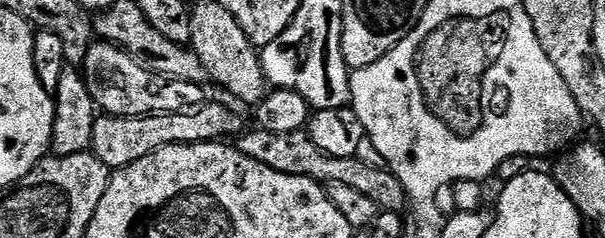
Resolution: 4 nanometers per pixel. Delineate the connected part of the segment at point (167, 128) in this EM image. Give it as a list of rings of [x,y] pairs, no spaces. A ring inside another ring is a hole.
[[[209,100],[196,110],[180,110],[174,114],[145,114],[142,118],[120,118],[114,114],[105,114],[98,122],[92,123],[92,128],[91,153],[103,160],[110,171],[116,172],[164,146],[190,146],[200,142],[229,140],[229,137],[232,139],[242,133],[243,125],[235,111]]]

